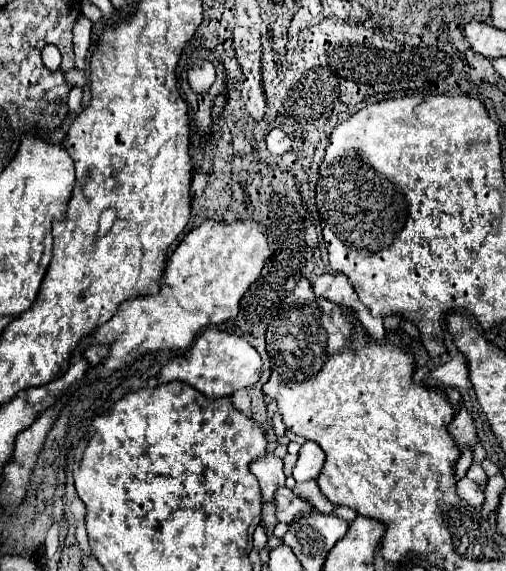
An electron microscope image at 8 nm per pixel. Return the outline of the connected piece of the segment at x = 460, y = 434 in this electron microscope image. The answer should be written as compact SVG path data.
M465 405L459 407L459 413L455 415L455 419L449 425L449 433L453 435L453 439L457 441L459 449L463 447L473 447L477 443L477 431L475 431L475 421L471 417L471 413L465 409Z

